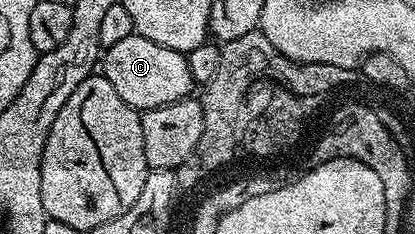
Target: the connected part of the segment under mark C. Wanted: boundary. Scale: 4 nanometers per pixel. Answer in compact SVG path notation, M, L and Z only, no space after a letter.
M134 34L106 48L101 59L101 74L117 89L118 96L126 105L142 113L170 104L167 97L171 97L171 75L185 75L185 64L187 56L184 52L165 49L165 45L157 45L157 41Z

